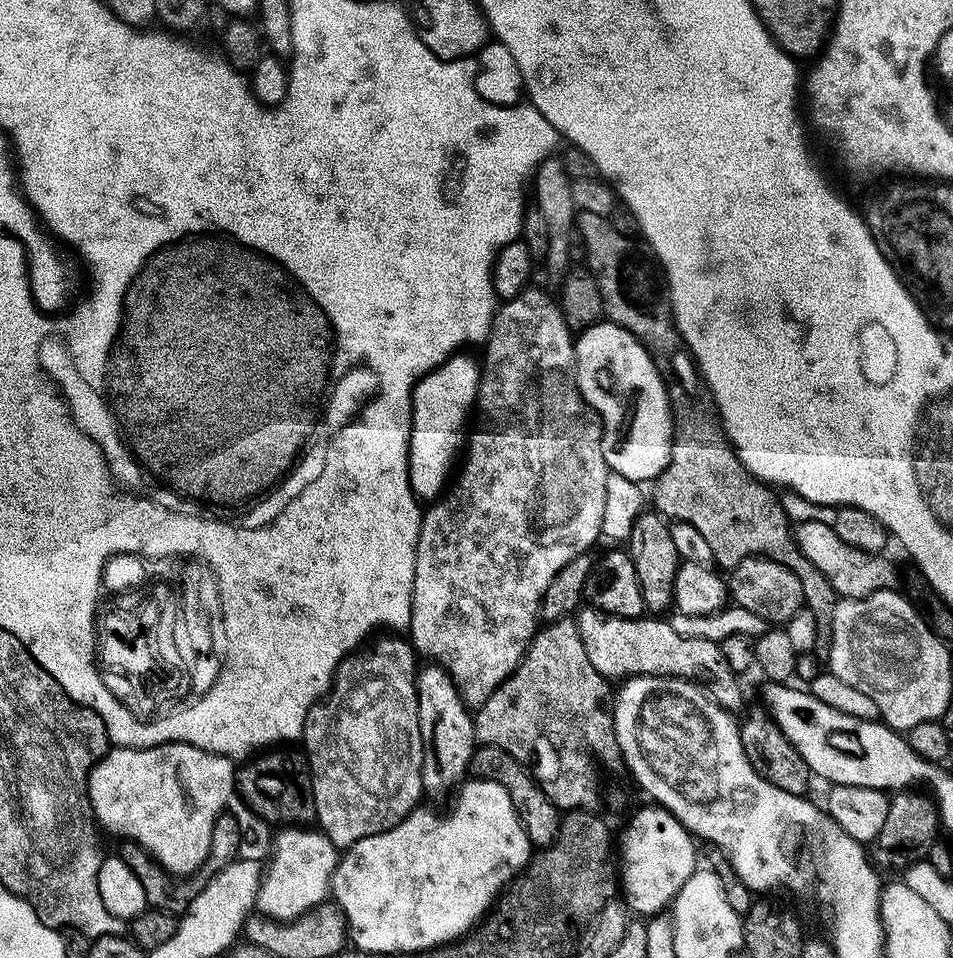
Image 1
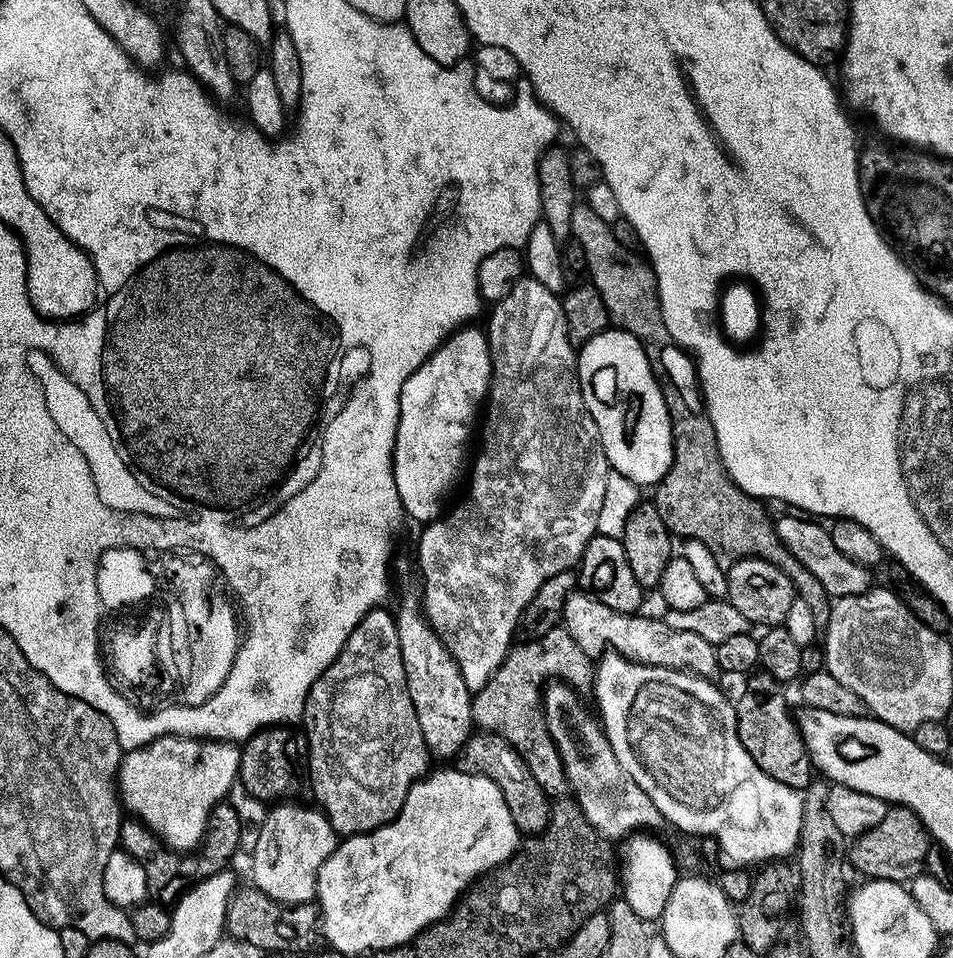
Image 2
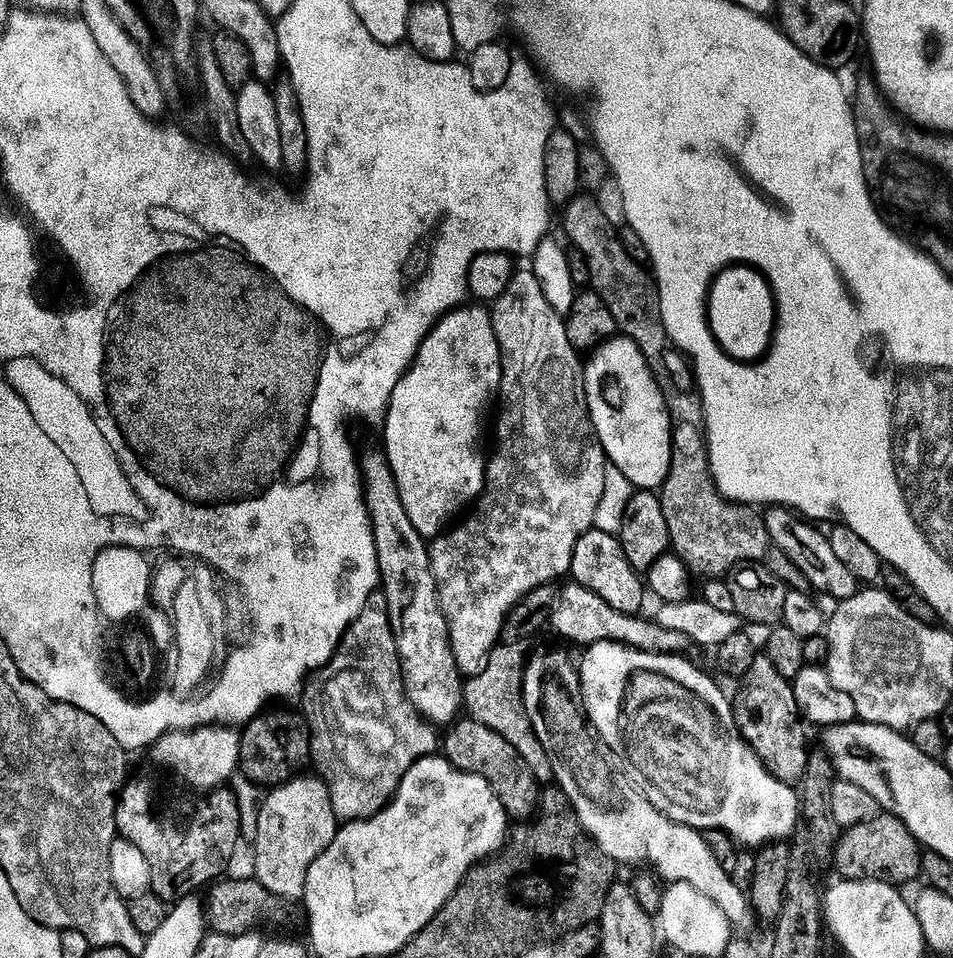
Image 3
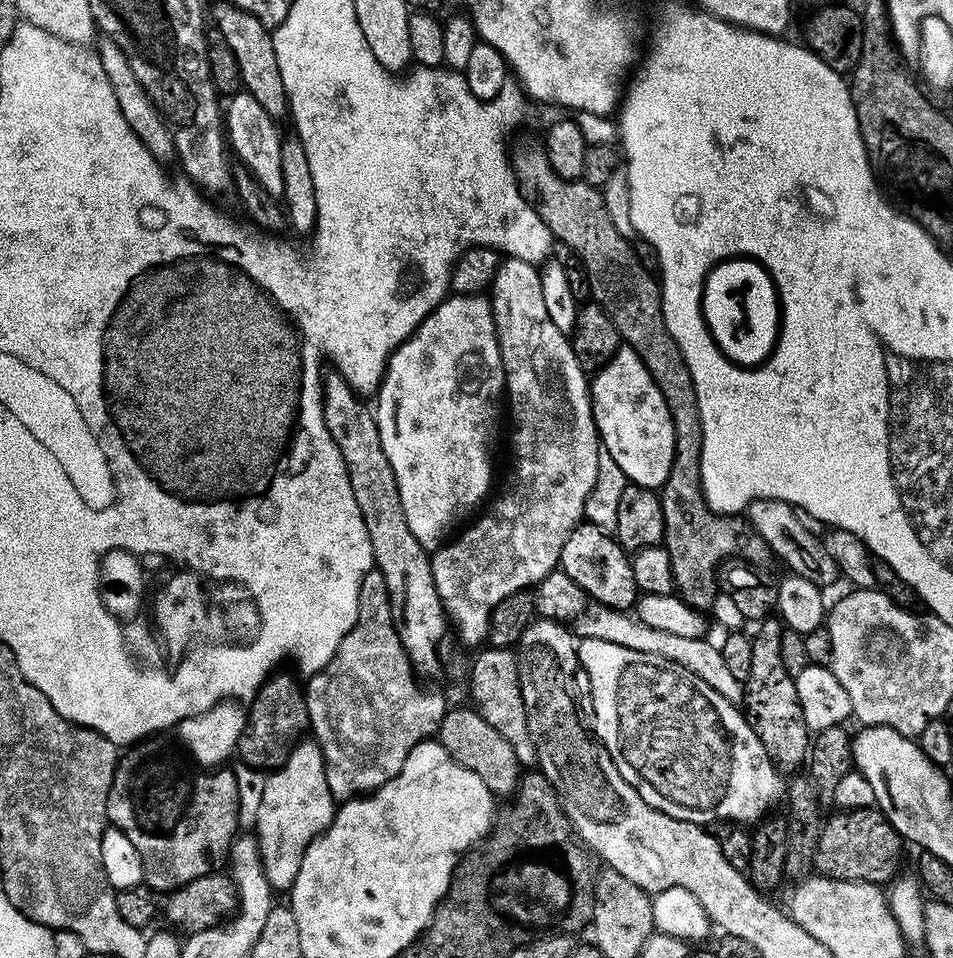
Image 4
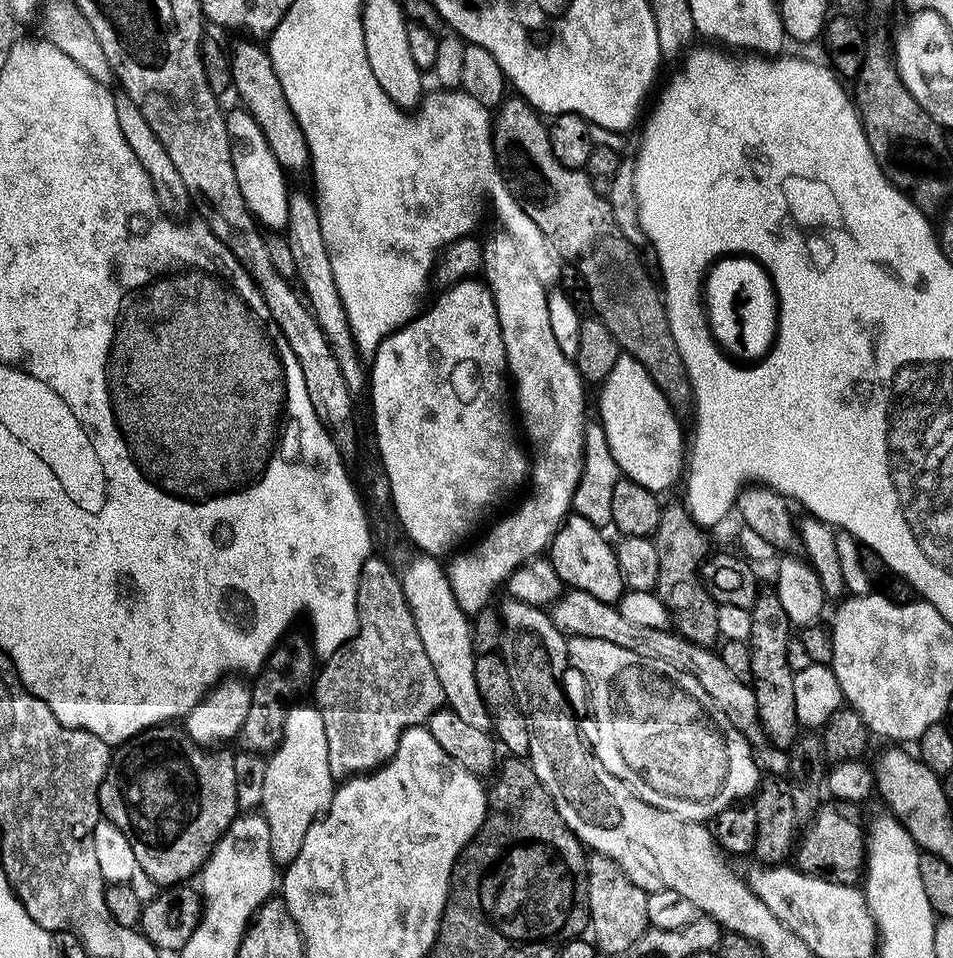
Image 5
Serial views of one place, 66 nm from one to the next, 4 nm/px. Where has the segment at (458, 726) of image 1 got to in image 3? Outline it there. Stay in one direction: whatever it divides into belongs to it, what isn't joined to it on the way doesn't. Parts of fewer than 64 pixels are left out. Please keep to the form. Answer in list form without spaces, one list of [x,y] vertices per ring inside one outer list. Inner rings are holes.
[[[383,451],[361,455],[358,467],[380,571],[378,588],[386,598],[384,608],[390,618],[400,668],[404,671],[404,689],[412,705],[429,724],[451,725],[462,712],[464,680],[448,640],[446,618],[440,609],[434,574],[430,570],[428,544],[425,537],[414,530],[410,518],[406,518],[394,474]]]

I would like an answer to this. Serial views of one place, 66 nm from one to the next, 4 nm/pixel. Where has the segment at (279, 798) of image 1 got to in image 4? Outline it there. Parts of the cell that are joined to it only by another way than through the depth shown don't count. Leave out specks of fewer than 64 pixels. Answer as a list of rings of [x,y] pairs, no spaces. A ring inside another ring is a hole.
[[[279,672],[265,680],[247,705],[244,729],[236,743],[235,755],[239,763],[248,764],[252,768],[261,770],[281,768],[286,758],[290,758],[296,745],[309,731],[308,711],[301,681],[288,672]]]

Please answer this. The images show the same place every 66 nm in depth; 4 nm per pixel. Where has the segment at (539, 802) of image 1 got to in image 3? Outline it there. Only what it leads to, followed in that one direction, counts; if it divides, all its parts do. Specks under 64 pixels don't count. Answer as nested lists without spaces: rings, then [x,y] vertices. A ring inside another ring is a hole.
[[[471,718],[457,719],[445,732],[448,733],[442,736],[442,754],[458,770],[486,778],[490,790],[494,790],[498,802],[513,821],[523,822],[535,813],[536,801],[540,799],[536,776],[502,734]]]

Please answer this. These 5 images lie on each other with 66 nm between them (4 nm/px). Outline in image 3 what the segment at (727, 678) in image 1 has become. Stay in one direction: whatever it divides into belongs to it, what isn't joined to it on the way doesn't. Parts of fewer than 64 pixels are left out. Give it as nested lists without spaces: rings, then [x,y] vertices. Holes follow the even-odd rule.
[[[575,582],[567,583],[562,586],[559,585],[556,600],[552,603],[550,628],[551,631],[556,631],[558,635],[565,636],[568,640],[573,640],[574,643],[580,644],[579,646],[587,646],[599,640],[616,640],[619,644],[626,644],[629,648],[638,648],[641,652],[671,652],[673,654],[680,654],[685,651],[684,647],[689,647],[689,639],[681,631],[668,630],[666,627],[656,623],[655,619],[652,618],[643,620],[643,615],[640,614],[629,614],[614,610],[614,606],[602,602],[602,598],[598,598],[598,594],[586,590],[581,584]]]

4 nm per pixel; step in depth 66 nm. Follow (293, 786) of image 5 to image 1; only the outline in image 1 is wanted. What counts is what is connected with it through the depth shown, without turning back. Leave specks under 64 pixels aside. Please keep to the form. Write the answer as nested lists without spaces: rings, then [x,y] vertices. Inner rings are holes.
[[[281,827],[275,833],[271,855],[262,872],[260,893],[256,895],[259,911],[271,920],[290,921],[325,903],[330,896],[337,859],[338,850],[334,842],[315,827]]]

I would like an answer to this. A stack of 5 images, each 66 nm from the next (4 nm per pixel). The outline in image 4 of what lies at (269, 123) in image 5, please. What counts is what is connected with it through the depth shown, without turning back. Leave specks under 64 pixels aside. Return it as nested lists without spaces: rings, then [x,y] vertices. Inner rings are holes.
[[[230,2],[211,5],[210,20],[215,31],[226,38],[226,46],[234,54],[238,62],[238,74],[243,91],[254,94],[254,99],[262,105],[262,110],[273,118],[280,118],[284,111],[290,108],[290,88],[284,85],[284,76],[280,73],[280,56],[276,53],[276,44],[272,41],[273,33],[258,18]]]

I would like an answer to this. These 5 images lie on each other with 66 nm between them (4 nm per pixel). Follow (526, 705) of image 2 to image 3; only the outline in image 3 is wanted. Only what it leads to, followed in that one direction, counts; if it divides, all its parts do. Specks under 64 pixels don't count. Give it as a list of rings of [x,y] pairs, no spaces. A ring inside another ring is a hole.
[[[497,643],[488,656],[488,665],[478,674],[467,677],[464,680],[463,711],[471,719],[490,726],[530,766],[530,770],[536,776],[537,781],[548,782],[552,780],[552,767],[550,758],[546,758],[546,750],[542,750],[542,742],[538,742],[538,734],[534,734],[534,726],[530,724],[526,706],[524,705],[524,678],[523,671],[526,663],[526,652],[523,652],[520,644]]]

